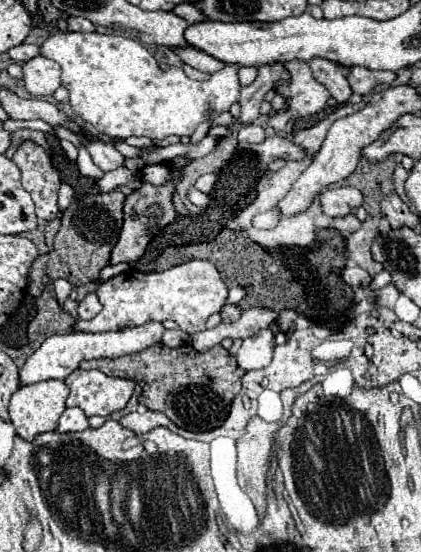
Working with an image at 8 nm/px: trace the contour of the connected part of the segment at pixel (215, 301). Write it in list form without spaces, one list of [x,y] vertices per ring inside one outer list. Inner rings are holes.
[[[190,260],[178,266],[172,266],[164,272],[124,272],[106,282],[97,282],[96,295],[104,308],[92,320],[78,320],[76,330],[80,332],[108,332],[122,330],[150,320],[174,320],[180,330],[196,334],[204,330],[204,324],[210,314],[220,312],[226,304],[228,288],[222,282],[214,264],[206,260]]]

